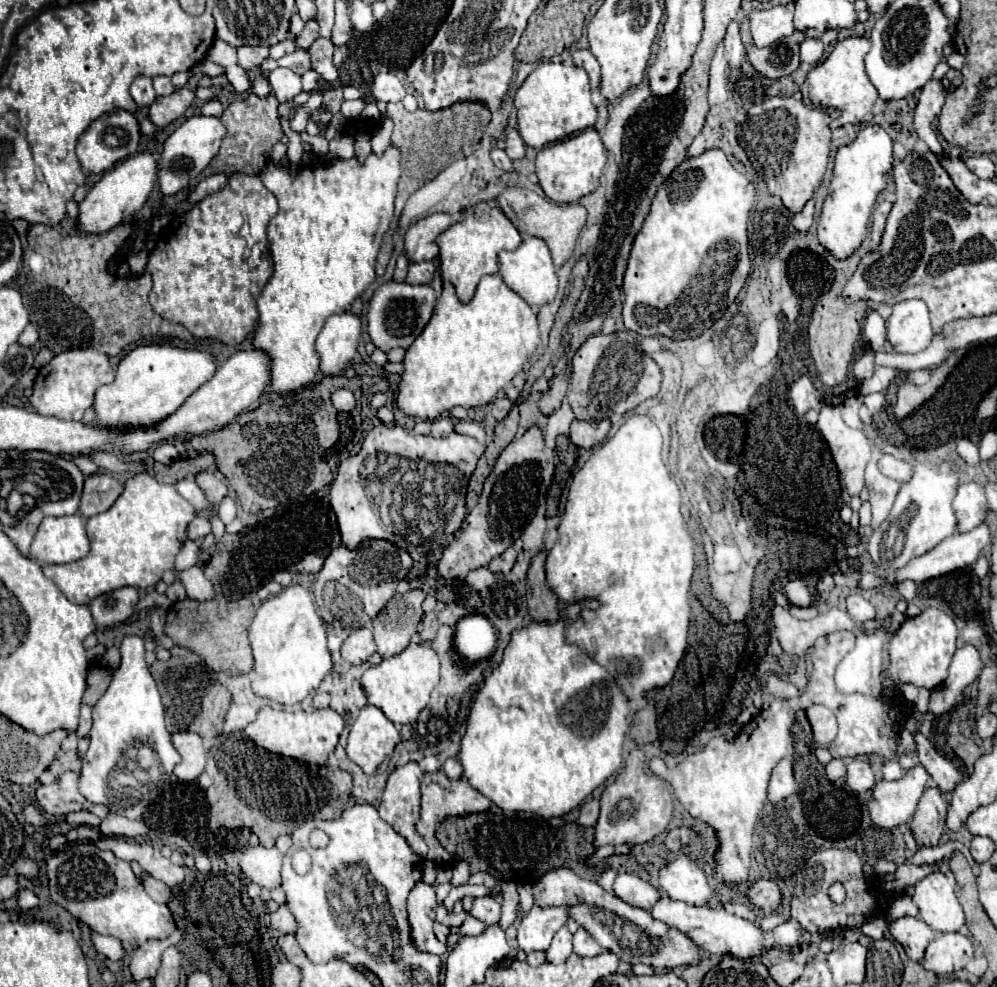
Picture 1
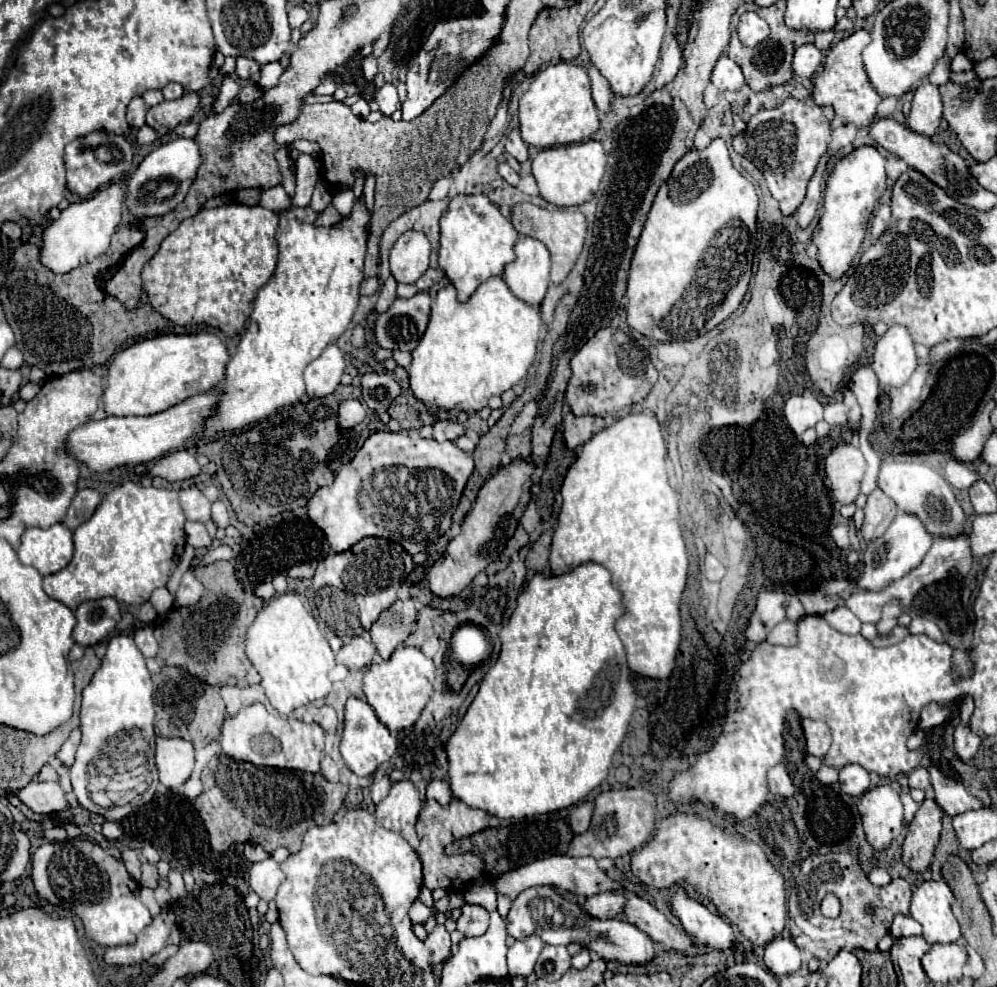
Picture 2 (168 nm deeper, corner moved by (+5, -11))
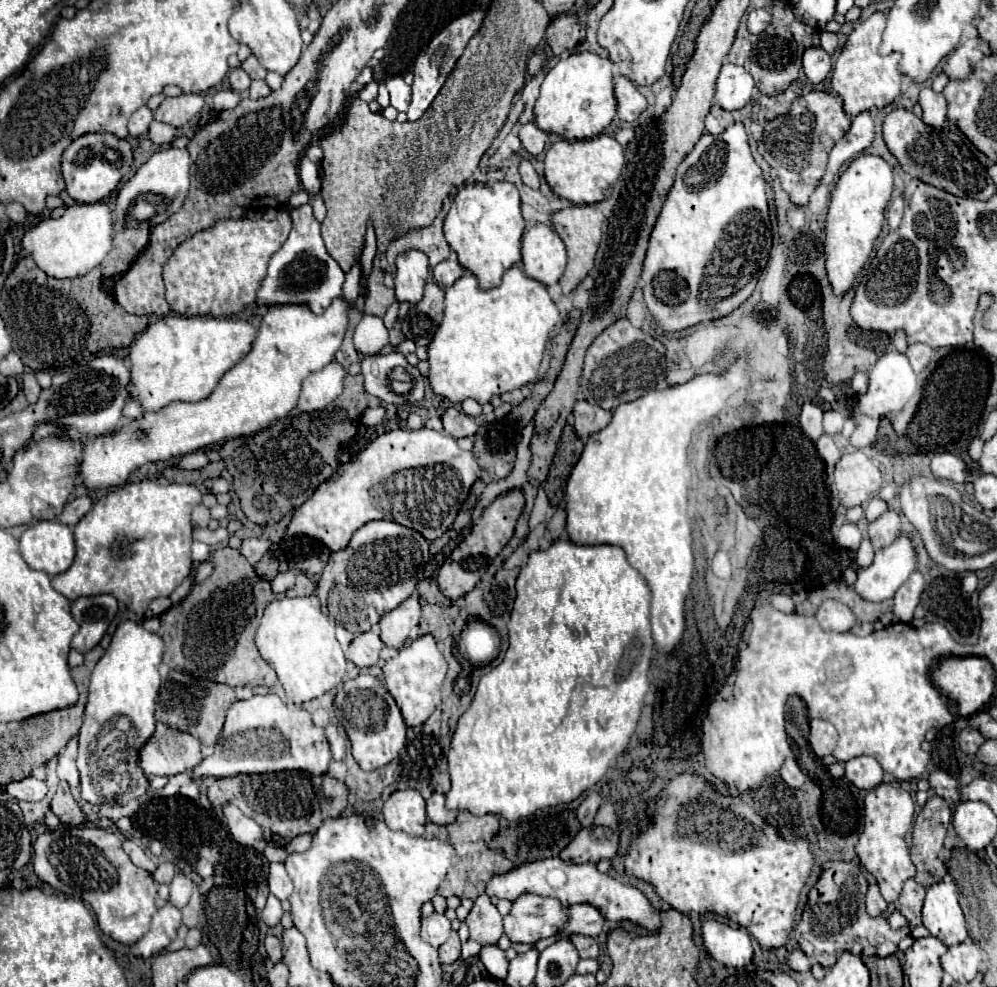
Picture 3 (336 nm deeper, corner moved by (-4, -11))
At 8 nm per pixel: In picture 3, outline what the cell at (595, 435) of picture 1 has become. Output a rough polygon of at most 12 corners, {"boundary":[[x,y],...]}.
{"boundary":[[580,399],[574,407],[574,429],[582,439],[604,429],[610,411]]}

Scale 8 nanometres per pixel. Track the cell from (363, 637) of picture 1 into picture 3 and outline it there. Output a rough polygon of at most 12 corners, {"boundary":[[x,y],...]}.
{"boundary":[[374,631],[360,633],[346,659],[360,669],[378,663],[384,643]]}

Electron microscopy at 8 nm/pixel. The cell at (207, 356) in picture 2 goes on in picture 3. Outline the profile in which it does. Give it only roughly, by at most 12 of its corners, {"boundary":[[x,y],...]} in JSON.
{"boundary":[[164,317],[130,347],[144,411],[202,401],[250,351],[238,317]]}

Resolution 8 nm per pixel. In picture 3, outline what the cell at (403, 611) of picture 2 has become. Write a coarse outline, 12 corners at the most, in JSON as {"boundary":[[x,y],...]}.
{"boundary":[[410,597],[380,619],[380,639],[404,647],[418,627],[420,603]]}

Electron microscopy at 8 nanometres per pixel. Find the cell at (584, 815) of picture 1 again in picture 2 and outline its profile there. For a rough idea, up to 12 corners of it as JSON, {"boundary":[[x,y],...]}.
{"boundary":[[593,803],[573,807],[569,825],[575,833],[585,833],[593,817]]}

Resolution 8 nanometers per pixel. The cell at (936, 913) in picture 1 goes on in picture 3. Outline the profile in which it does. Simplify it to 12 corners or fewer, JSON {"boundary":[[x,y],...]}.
{"boundary":[[952,881],[926,889],[922,917],[948,947],[968,937]]}

